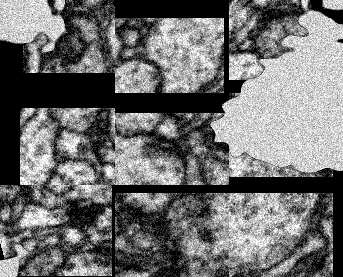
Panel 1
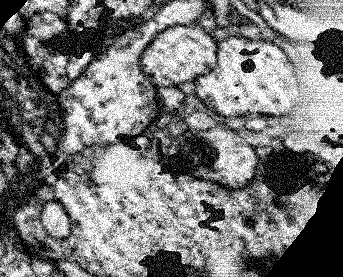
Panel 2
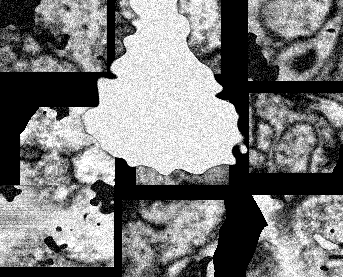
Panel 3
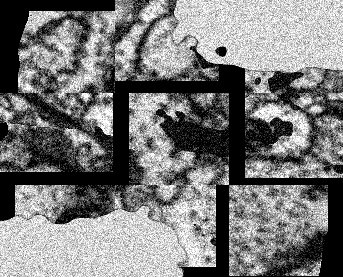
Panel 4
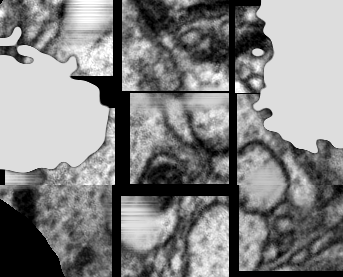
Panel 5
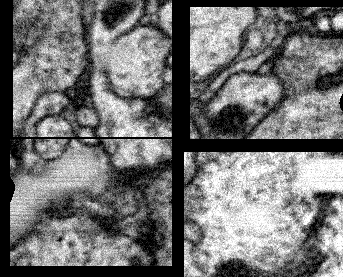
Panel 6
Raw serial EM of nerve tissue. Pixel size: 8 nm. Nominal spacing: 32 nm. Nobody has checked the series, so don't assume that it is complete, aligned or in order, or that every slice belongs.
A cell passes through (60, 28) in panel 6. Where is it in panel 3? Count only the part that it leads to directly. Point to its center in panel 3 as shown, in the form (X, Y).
(134, 254)

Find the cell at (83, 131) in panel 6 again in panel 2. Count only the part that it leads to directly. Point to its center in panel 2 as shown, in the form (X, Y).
(77, 64)

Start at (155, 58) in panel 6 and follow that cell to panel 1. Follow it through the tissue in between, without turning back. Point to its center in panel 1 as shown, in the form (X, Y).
(131, 88)

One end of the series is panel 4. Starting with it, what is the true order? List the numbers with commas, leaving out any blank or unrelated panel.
4, 2, 5, 1, 3, 6

